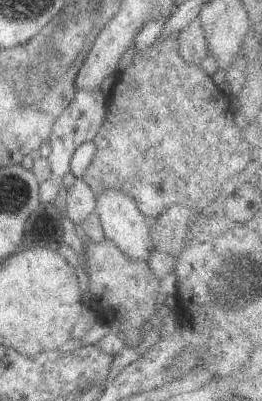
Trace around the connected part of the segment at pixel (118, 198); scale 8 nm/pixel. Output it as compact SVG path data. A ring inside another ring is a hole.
M102 191L96 194L95 205L93 211L98 216L103 236L114 242L114 246L129 260L129 261L144 261L144 258L150 254L152 246L150 246L150 236L148 236L148 226L144 216L136 210L136 204L132 198L128 198L122 192Z

